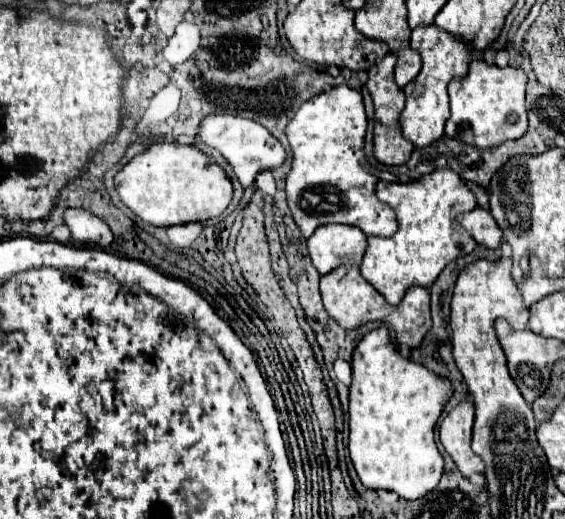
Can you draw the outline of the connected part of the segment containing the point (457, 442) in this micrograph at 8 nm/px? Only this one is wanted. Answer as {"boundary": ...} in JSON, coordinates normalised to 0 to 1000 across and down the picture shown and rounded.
{"boundary":[[[821,769],[786,803],[779,819],[779,854],[786,857],[789,873],[800,881],[800,888],[807,892],[807,900],[821,919],[857,908],[853,884],[839,877],[839,869],[832,865],[835,815],[839,815],[839,780],[835,773]]]}

